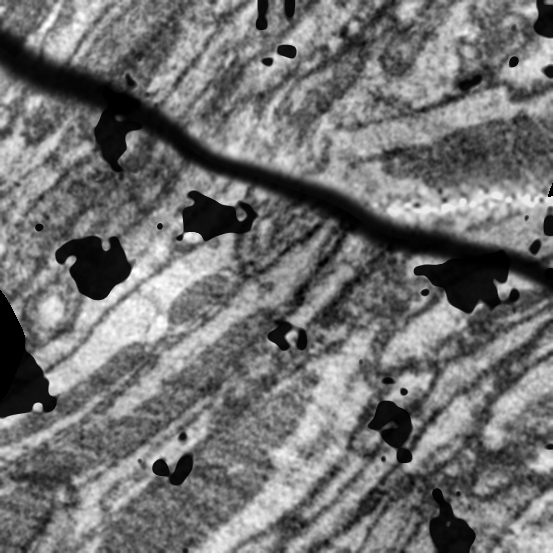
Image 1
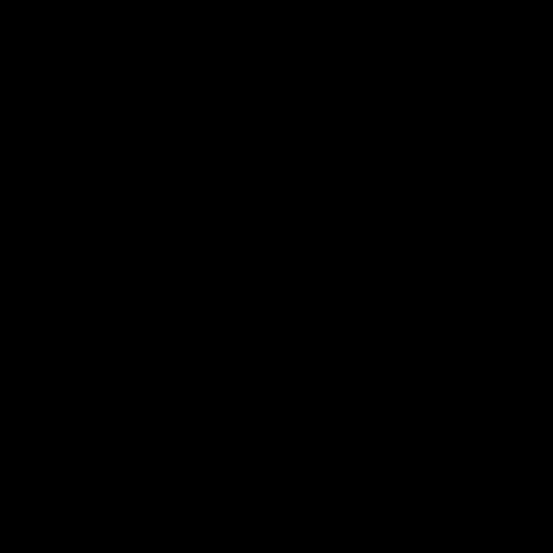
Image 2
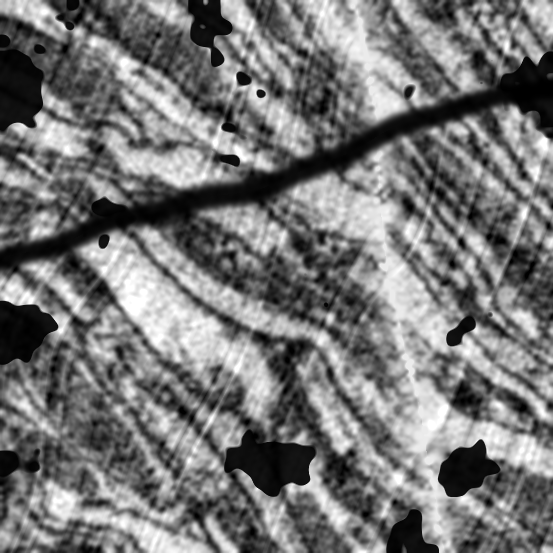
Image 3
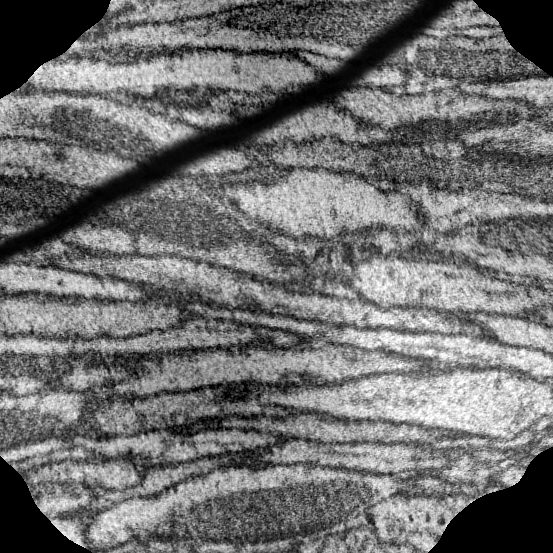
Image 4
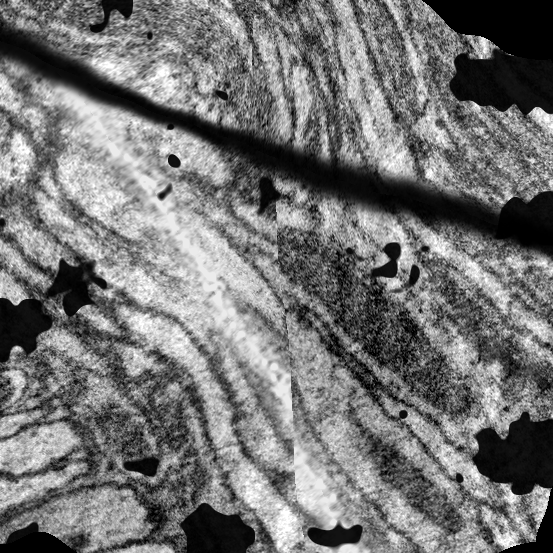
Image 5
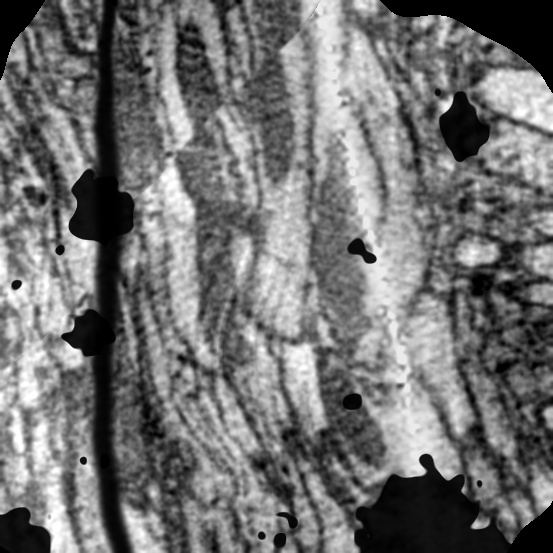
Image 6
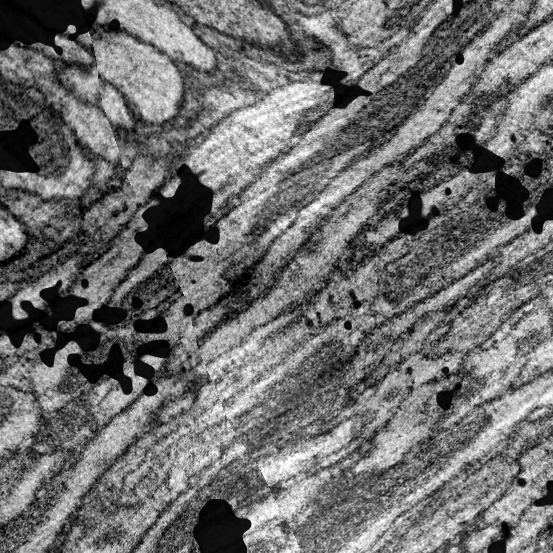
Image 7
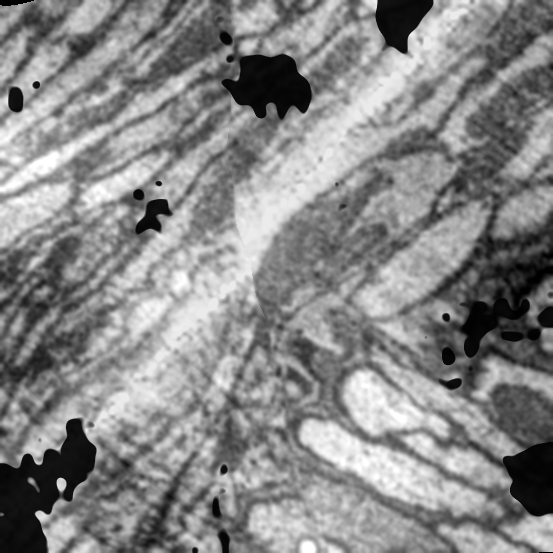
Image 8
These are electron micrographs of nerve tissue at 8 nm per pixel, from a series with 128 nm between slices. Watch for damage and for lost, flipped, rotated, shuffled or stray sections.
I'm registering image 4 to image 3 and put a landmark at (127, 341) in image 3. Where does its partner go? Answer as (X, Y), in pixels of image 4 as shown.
(302, 432)

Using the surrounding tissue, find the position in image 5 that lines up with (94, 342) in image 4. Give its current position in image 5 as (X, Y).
(362, 493)

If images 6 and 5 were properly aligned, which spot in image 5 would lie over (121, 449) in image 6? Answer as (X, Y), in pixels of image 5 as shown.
(272, 134)

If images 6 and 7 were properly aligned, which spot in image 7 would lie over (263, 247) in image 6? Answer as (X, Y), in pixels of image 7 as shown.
(269, 228)

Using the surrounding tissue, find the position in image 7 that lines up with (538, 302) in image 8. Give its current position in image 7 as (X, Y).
(47, 263)

